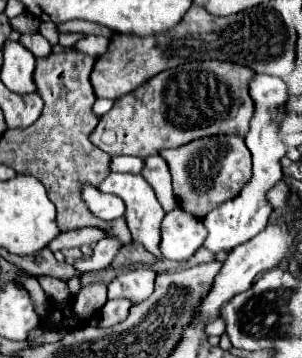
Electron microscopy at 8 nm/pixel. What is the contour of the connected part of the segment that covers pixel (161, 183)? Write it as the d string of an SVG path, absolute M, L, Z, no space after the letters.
M154 155L154 157L146 159L146 171L142 171L142 175L152 185L152 189L156 191L156 197L158 197L160 205L166 211L170 207L174 207L176 197L174 197L172 185L170 185L170 169L168 169L168 163L160 155Z

